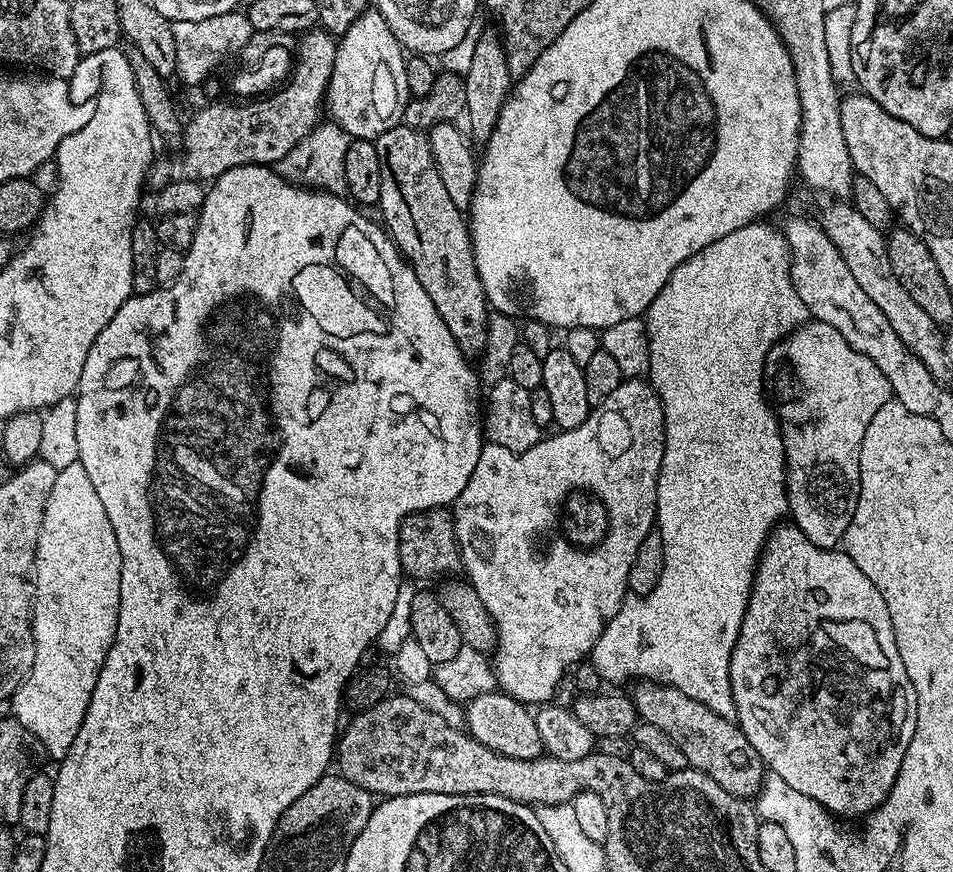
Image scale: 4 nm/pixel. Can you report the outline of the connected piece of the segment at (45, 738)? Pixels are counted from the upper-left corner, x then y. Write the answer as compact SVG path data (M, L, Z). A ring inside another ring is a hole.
M57 486L50 490L50 498L46 498L46 510L42 514L42 530L40 531L40 537L38 538L38 546L36 547L36 568L38 571L34 576L34 599L32 601L32 637L34 638L34 666L30 670L30 674L24 679L24 685L18 691L10 701L10 707L12 707L11 715L22 726L26 726L26 730L30 730L30 734L34 734L34 738L38 738L38 742L44 748L45 753L49 757L53 756L56 762L64 759L64 755L70 750L70 746L74 746L74 738L78 738L78 730L82 726L82 718L86 718L86 710L90 706L90 698L94 694L94 686L98 682L98 674L102 670L104 665L104 659L108 656L110 646L114 642L116 637L116 623L118 622L118 610L120 609L120 587L122 586L122 554L118 550L118 538L114 534L114 526L110 526L110 518L106 518L106 506L102 506L102 501L98 499L98 493L92 488L87 486L81 486L81 488L63 488L63 486Z

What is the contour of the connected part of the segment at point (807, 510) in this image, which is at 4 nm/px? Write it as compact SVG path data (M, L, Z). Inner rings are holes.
M820 321L813 328L805 328L804 332L800 332L796 339L790 342L790 345L784 351L784 360L788 365L785 373L781 373L780 377L781 404L774 411L780 426L780 437L784 447L784 483L788 493L787 511L790 515L792 514L790 516L791 521L806 534L806 538L810 542L814 542L819 548L836 548L843 541L846 530L852 524L854 510L858 502L858 494L860 493L860 451L862 450L862 438L866 438L866 426L870 426L874 414L878 414L878 410L882 410L882 406L886 406L886 402L893 399L892 387L879 364L872 362L866 354L854 350L854 347L846 342L846 338L842 333L826 328Z

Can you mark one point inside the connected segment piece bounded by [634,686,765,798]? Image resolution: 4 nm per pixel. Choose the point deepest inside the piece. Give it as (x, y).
(724, 753)

